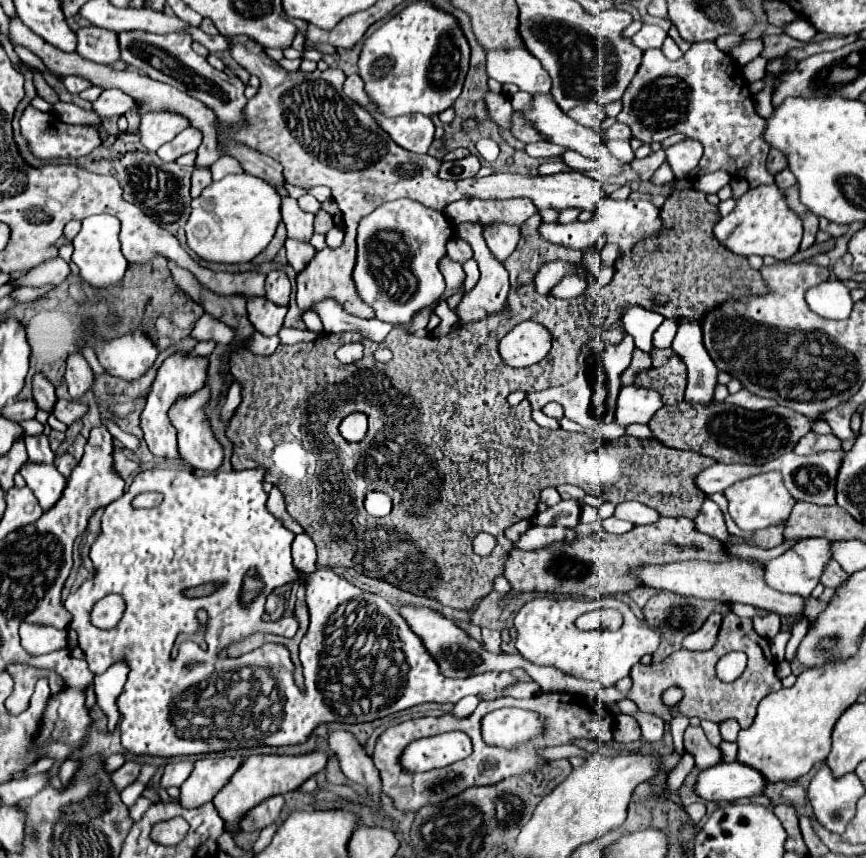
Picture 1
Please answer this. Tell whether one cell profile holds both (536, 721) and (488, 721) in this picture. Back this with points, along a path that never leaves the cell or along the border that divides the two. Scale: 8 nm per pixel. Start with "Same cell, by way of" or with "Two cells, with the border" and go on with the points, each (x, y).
Same cell, by way of (520, 733)

